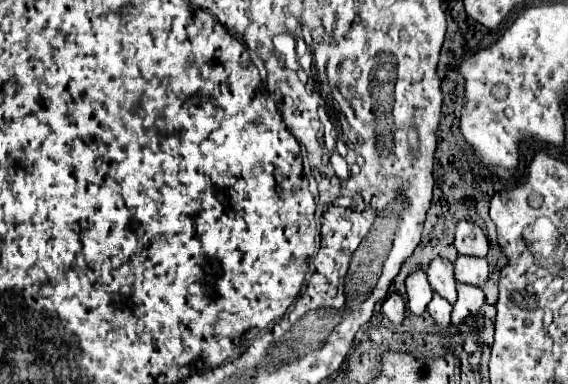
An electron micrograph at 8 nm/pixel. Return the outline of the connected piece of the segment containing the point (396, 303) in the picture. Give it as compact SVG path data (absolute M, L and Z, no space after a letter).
M396 292L390 294L388 300L384 300L384 304L382 304L382 312L390 318L392 324L402 324L404 312L406 312L406 304L404 304L402 296Z

